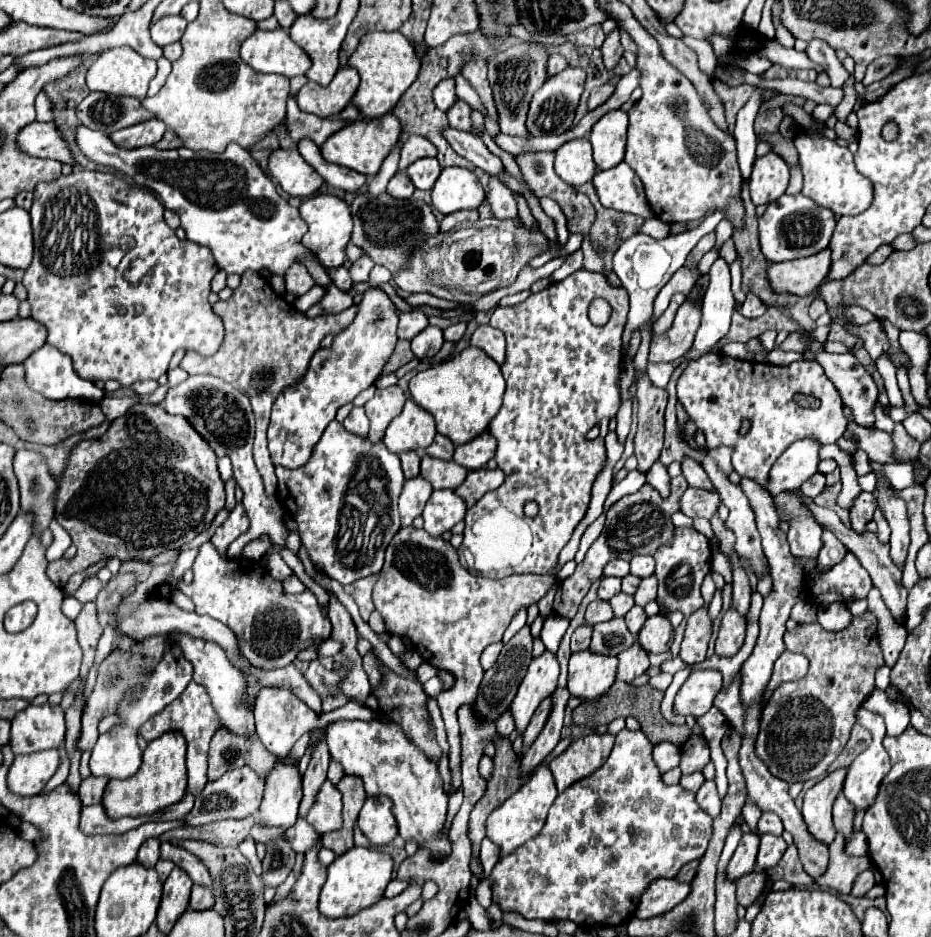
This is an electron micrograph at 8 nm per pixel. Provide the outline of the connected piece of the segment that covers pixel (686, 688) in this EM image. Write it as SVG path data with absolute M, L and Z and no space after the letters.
M717 669L693 671L675 697L677 713L693 717L705 715L711 709L713 699L721 691L721 687L723 679Z

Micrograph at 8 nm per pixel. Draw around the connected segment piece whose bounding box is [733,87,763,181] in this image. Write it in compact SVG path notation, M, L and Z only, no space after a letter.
M755 89L749 101L743 105L743 109L737 113L737 125L733 131L733 137L737 141L737 153L739 153L739 167L741 167L741 177L743 181L749 181L751 169L755 163L755 131L753 131L753 121L763 105L763 89Z

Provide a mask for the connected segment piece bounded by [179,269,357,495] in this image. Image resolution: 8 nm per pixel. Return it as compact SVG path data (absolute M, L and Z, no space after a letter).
M247 269L247 273L241 275L241 285L233 291L233 295L227 301L217 301L213 305L213 311L221 315L225 327L225 339L219 351L211 357L203 357L195 351L185 351L185 357L181 359L179 367L189 375L207 373L221 377L223 381L231 383L235 389L239 389L249 397L257 421L255 447L253 447L255 465L265 481L265 493L275 495L277 477L267 451L267 425L269 425L271 405L275 403L275 397L283 389L303 379L303 373L307 371L313 353L319 349L321 339L327 333L339 335L355 319L357 305L351 305L343 313L331 313L307 319L305 313L297 311L291 303L287 303L283 297L277 295L271 289L269 281L263 281L261 273Z

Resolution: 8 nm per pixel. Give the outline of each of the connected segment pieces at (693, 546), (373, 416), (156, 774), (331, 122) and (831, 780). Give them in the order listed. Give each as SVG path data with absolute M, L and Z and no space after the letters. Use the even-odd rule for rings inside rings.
M677 527L673 543L671 545L661 545L655 551L653 557L657 561L655 577L659 579L659 595L657 595L657 599L663 601L663 605L669 611L679 609L685 617L689 617L695 609L699 609L703 605L699 587L703 583L703 577L711 569L711 545L709 545L709 539L705 535L701 535L699 531L695 531L693 527Z
M395 385L387 389L377 389L375 397L365 403L365 413L371 421L369 441L381 441L387 425L401 413L403 403L407 401L405 393Z
M169 731L159 739L151 741L143 751L141 769L127 779L111 779L105 793L103 805L111 819L119 817L139 817L143 813L151 815L173 803L179 803L187 791L187 767L185 767L185 739L179 731ZM147 809L147 811L139 811Z
M293 97L287 99L287 131L293 141L309 137L317 145L323 145L333 133L343 129L343 125L347 125L347 121L343 121L341 117L321 119L317 115L307 115L305 111L299 109Z
M837 769L819 781L813 789L805 793L803 801L803 821L807 831L813 835L815 841L831 845L835 839L835 825L831 819L831 807L837 793L843 789L847 769Z

